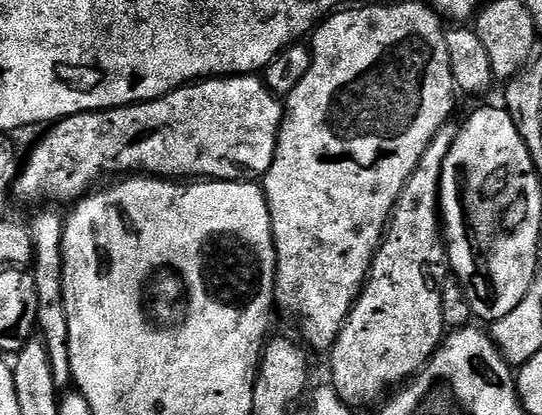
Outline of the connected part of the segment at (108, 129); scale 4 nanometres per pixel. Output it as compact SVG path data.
M235 74L225 78L207 78L190 83L189 86L181 86L180 89L165 94L151 102L135 102L132 106L117 106L114 110L89 110L86 114L77 114L71 118L63 118L61 122L55 122L50 130L42 138L42 143L30 154L30 159L24 162L24 182L26 187L22 194L31 198L38 204L58 204L54 202L74 202L87 197L99 185L105 174L118 173L118 176L161 176L167 180L217 180L220 182L241 182L251 176L265 176L272 168L275 158L278 157L279 135L284 123L284 102L258 74Z

